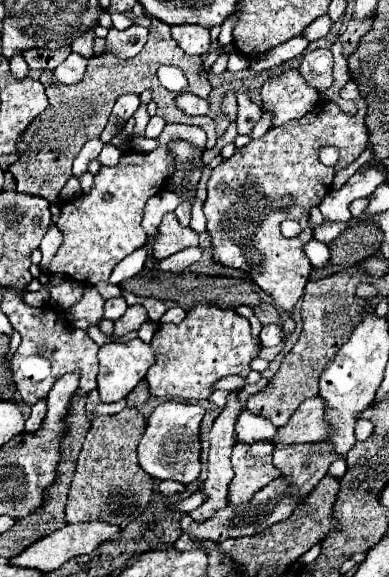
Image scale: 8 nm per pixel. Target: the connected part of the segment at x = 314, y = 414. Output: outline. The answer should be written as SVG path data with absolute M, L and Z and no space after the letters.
M318 396L304 400L298 410L290 416L288 424L278 428L272 444L288 446L288 444L306 444L320 442L330 432L328 422L324 420L324 400Z

